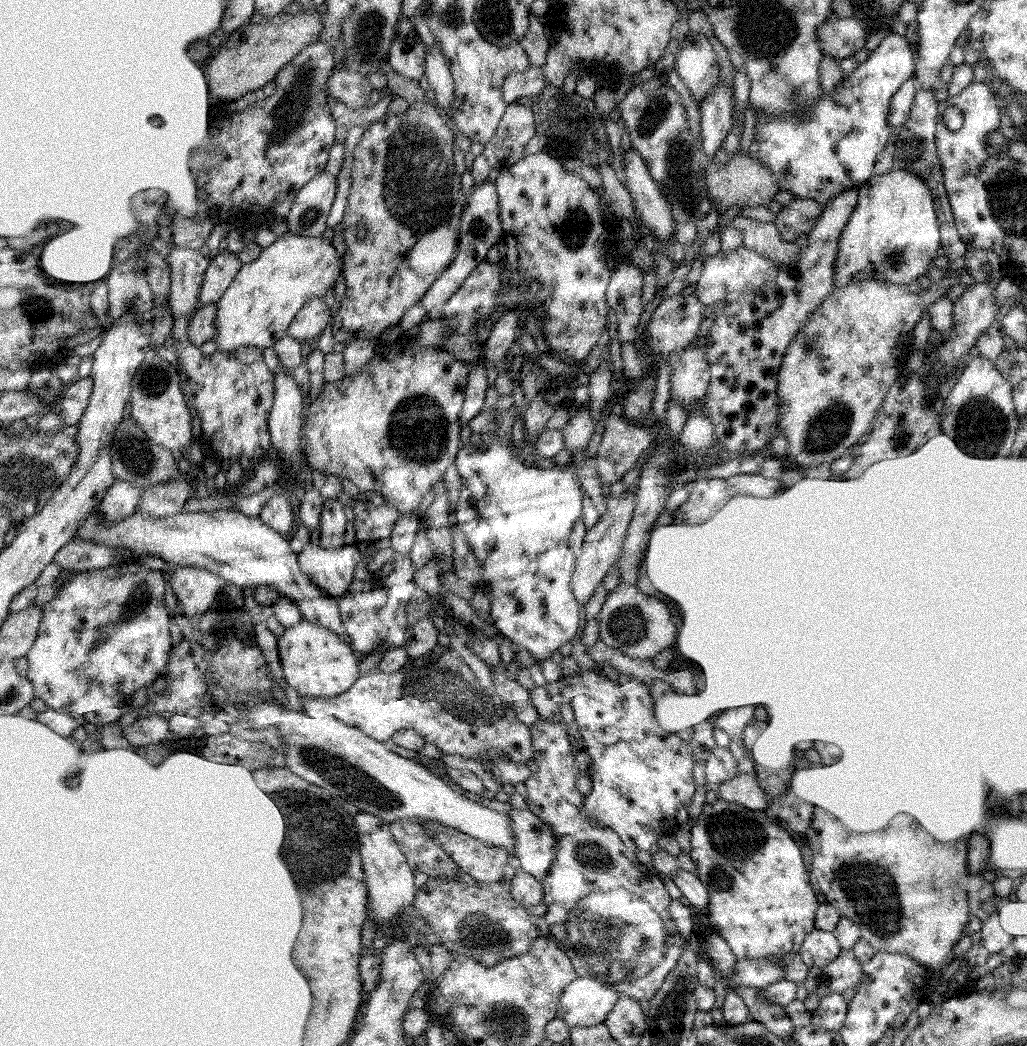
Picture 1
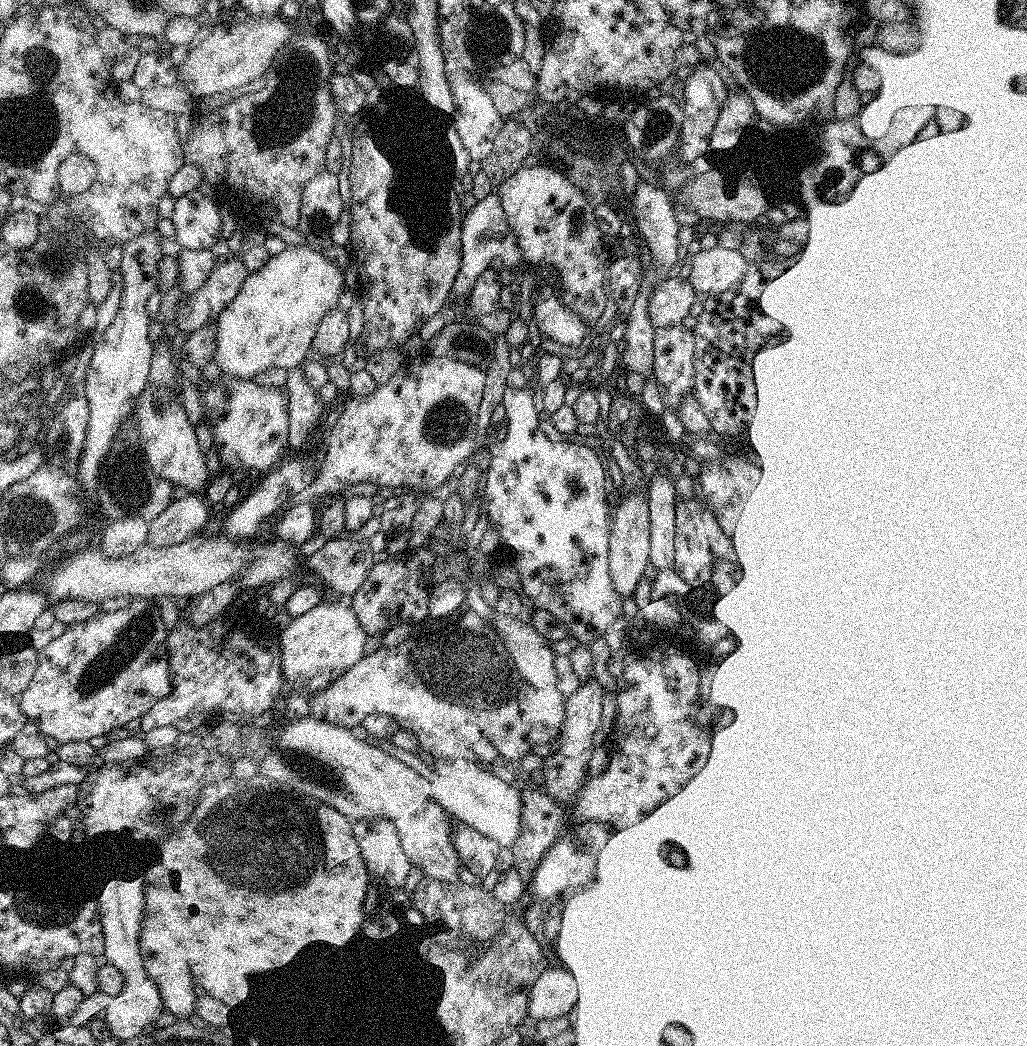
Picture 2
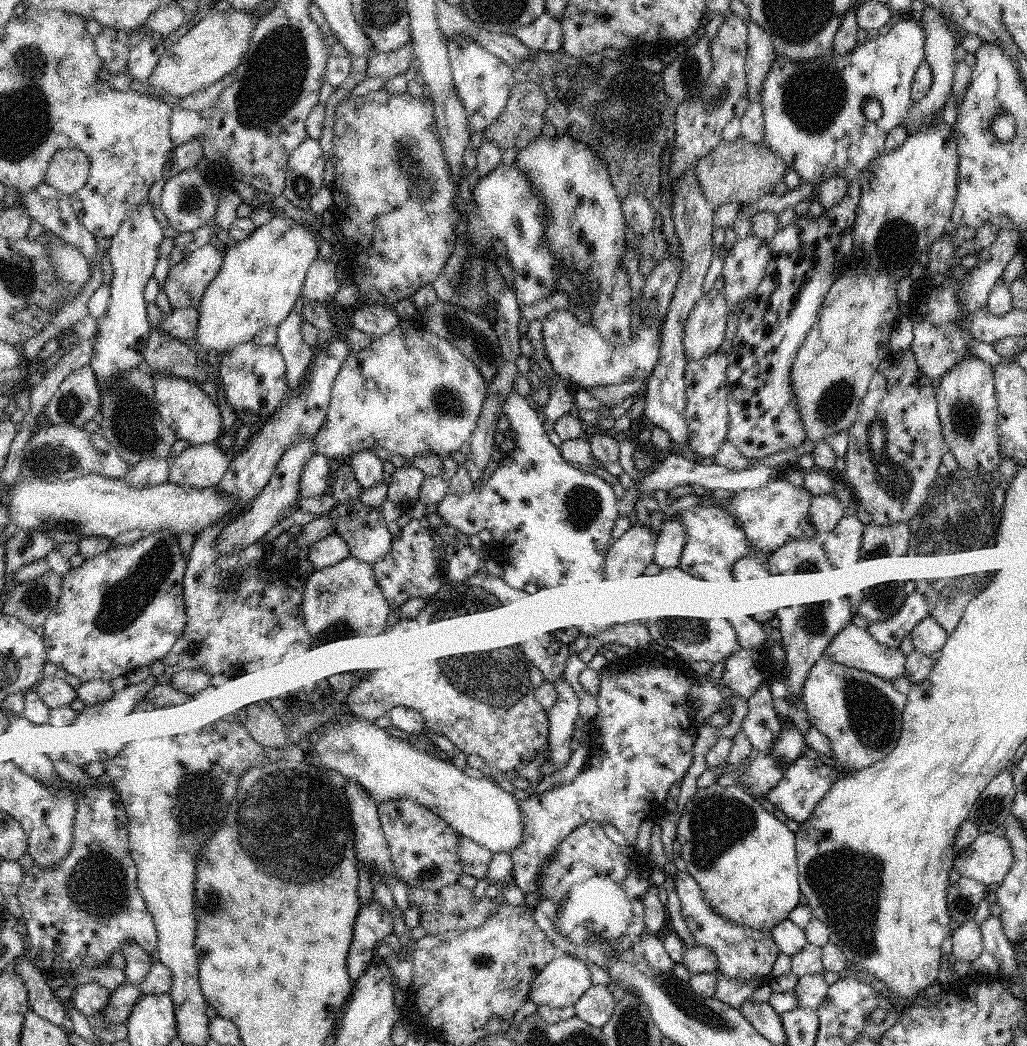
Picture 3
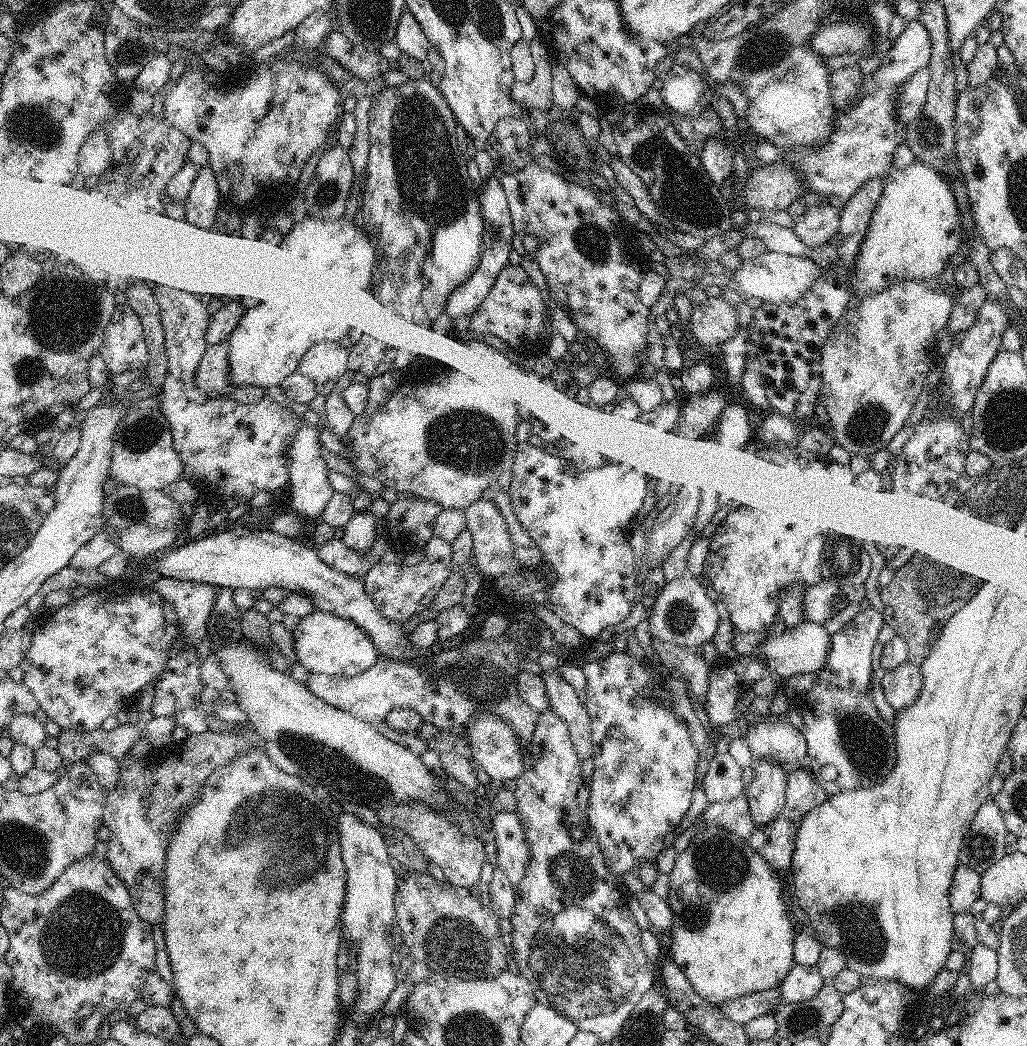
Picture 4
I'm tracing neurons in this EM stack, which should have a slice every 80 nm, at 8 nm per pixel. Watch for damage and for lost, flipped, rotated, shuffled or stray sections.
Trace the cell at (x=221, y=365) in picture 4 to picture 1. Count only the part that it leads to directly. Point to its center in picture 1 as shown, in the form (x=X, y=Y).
(x=203, y=327)

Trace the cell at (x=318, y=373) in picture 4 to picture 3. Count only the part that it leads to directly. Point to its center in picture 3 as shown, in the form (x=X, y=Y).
(x=322, y=282)

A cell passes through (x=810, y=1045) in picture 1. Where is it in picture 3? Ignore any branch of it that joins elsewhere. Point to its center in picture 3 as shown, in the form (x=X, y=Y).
(x=800, y=1026)

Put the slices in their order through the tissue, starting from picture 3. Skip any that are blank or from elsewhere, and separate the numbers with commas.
3, 2, 1, 4

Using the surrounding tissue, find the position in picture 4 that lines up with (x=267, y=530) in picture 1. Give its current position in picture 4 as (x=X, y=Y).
(x=283, y=537)

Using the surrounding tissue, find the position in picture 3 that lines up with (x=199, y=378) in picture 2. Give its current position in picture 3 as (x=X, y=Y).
(x=196, y=349)

